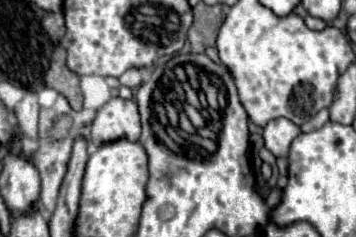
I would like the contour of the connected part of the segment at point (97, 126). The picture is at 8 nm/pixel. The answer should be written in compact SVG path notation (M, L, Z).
M112 97L96 115L92 123L92 141L96 145L128 139L140 139L140 117L134 99Z

